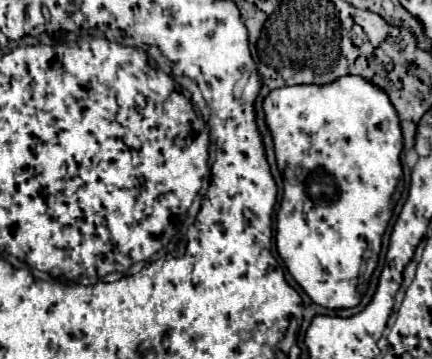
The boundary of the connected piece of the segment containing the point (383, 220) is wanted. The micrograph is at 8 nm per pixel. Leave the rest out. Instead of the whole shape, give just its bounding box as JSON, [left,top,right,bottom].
[262,76,402,310]

